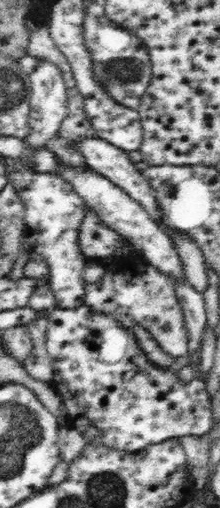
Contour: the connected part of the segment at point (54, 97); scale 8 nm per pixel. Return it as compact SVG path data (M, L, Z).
M38 58L38 66L27 74L30 92L30 134L23 139L28 142L32 149L44 149L48 147L49 141L57 137L62 122L67 118L68 96L66 83L64 83L61 70L51 62Z

